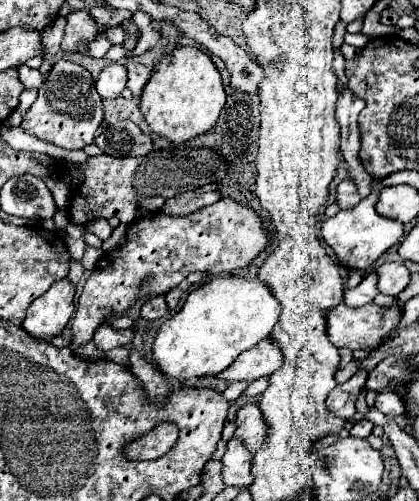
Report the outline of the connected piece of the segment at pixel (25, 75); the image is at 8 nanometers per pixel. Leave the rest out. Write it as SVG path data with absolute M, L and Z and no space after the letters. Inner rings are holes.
M19 65L17 67L17 75L19 75L19 81L25 85L25 89L31 89L31 87L39 87L43 83L43 77L37 69L31 69L27 65Z

